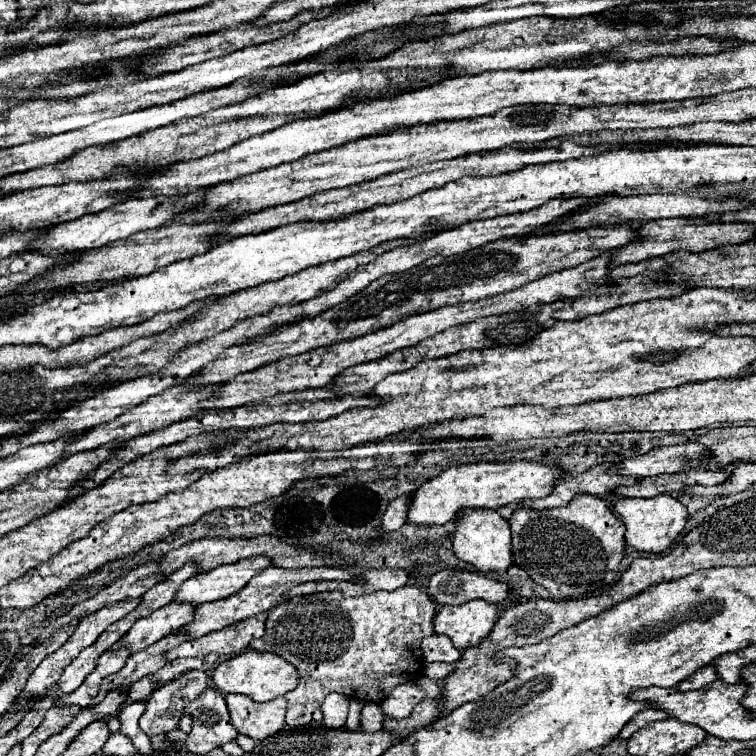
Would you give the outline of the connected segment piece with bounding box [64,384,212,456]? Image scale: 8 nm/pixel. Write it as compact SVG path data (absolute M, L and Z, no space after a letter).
M184 384L166 388L162 394L152 396L152 398L148 398L146 402L138 404L136 408L120 414L116 420L98 424L96 428L90 428L88 432L84 432L78 440L70 442L70 444L64 448L64 456L72 456L72 454L76 454L76 452L96 450L96 448L100 448L100 446L118 448L120 442L124 442L124 440L130 440L130 438L136 438L136 436L154 432L156 428L164 428L164 426L170 426L170 424L174 424L174 422L186 420L186 418L194 416L194 414L200 410L200 400L204 400L204 396L208 396L208 392L212 392L212 386L202 388L200 392L188 392L188 388L184 388Z

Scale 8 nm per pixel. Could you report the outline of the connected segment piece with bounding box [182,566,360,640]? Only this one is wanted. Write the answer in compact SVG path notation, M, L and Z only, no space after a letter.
M266 568L264 572L260 572L256 578L250 580L250 584L246 584L240 592L236 592L234 596L228 596L228 598L222 598L222 600L214 600L214 602L208 602L208 604L202 604L198 606L196 614L194 614L194 622L184 626L182 632L188 632L190 634L190 640L192 638L202 638L210 632L216 632L216 630L222 630L226 626L232 626L248 616L254 616L258 612L268 612L272 610L276 604L282 602L282 596L296 584L302 584L302 582L316 582L316 580L360 580L356 572L350 572L348 568Z

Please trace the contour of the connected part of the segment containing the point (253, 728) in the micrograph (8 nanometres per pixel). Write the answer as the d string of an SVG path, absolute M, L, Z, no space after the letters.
M228 694L226 702L238 734L250 736L252 740L264 740L284 728L284 696L278 696L266 704L258 704L244 694Z

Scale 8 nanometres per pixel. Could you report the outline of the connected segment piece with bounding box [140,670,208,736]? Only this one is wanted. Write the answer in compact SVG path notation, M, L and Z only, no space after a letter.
M190 670L178 680L164 684L150 696L146 710L140 716L140 728L148 736L168 734L170 730L178 728L184 706L192 702L206 686L208 676L202 670Z

